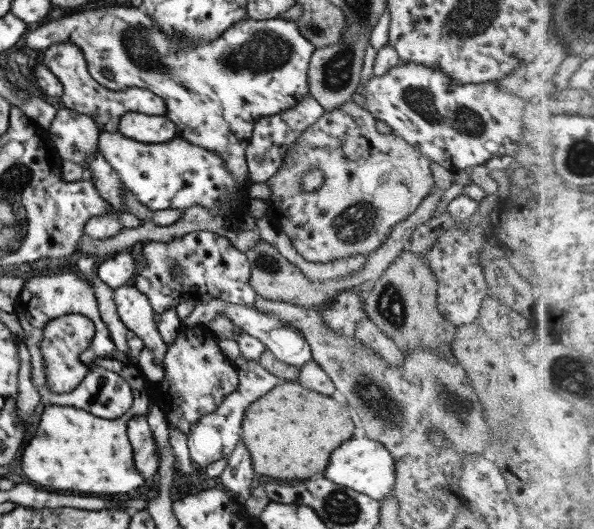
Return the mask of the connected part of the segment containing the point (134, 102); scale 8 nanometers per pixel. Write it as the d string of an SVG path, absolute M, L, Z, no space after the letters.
M54 43L45 48L42 64L58 78L62 84L60 102L70 110L86 114L98 125L99 132L114 132L118 128L118 119L126 111L142 113L148 116L165 116L164 102L152 92L142 88L126 88L112 91L103 88L88 73L82 51L72 43Z

